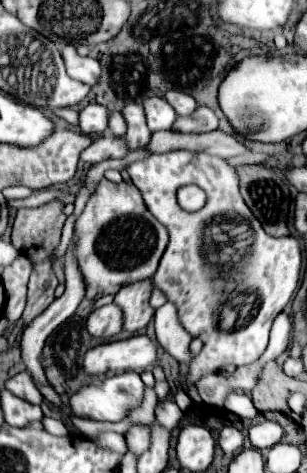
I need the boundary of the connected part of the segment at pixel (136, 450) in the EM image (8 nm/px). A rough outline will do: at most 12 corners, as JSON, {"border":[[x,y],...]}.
{"border":[[132,427],[126,433],[128,449],[140,455],[148,449],[150,427]]}

